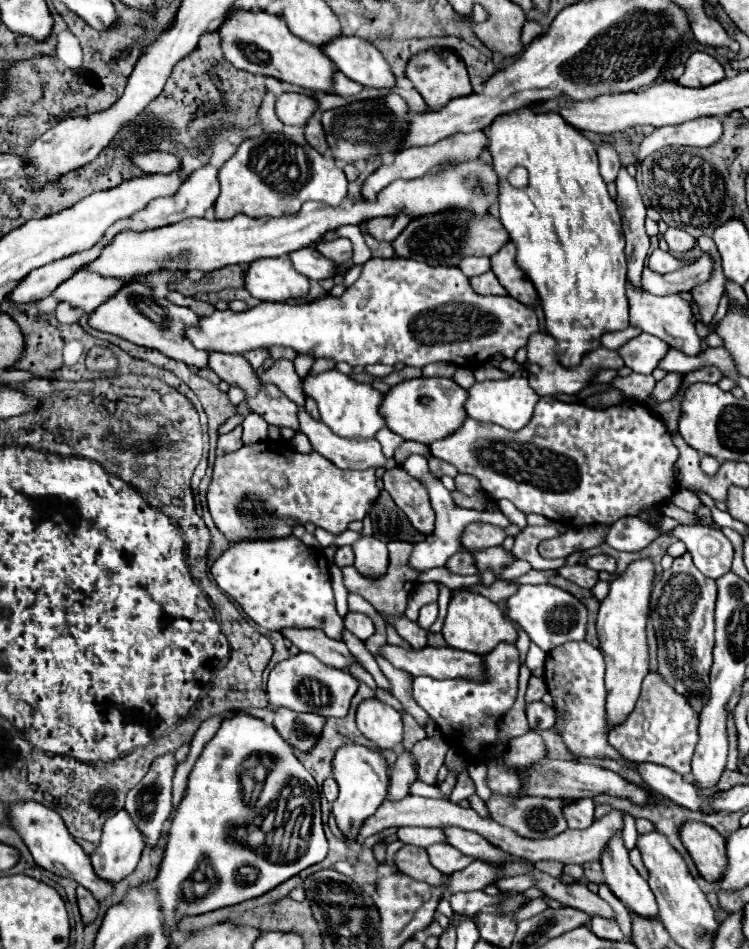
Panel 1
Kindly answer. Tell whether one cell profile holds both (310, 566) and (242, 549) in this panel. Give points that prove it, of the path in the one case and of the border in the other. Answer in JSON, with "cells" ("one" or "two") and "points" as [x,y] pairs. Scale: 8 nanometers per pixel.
{"cells":"one","points":[[303,571]]}

